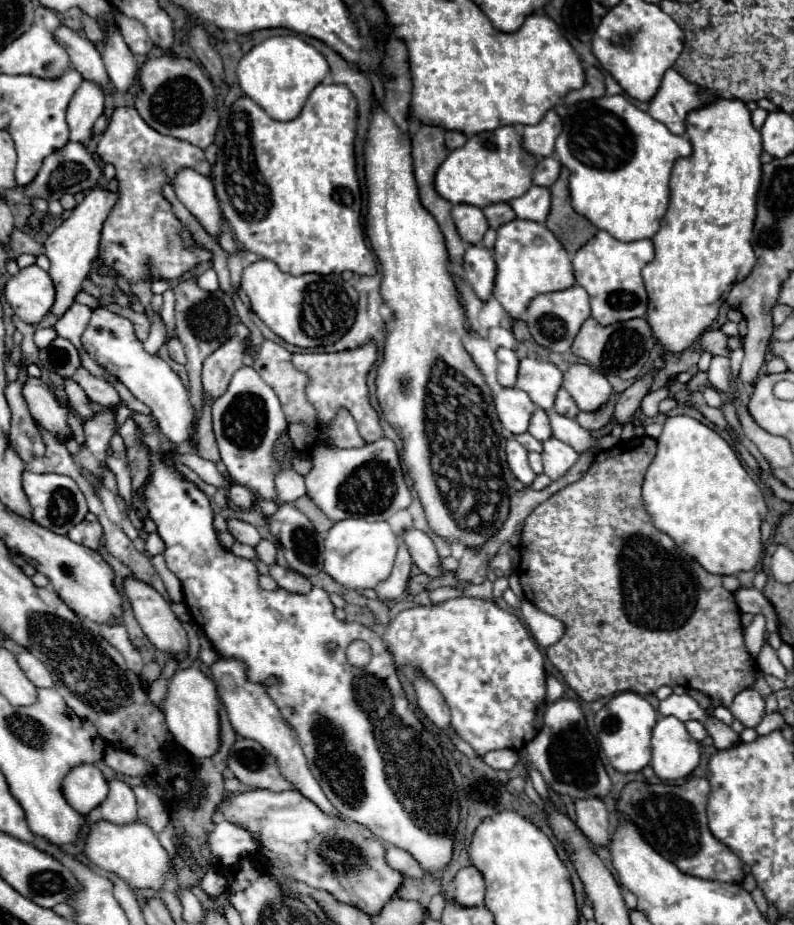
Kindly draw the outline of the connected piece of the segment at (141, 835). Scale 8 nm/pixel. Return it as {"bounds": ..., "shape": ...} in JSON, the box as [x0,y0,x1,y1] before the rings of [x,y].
{"bounds":[85,822,169,890],"shape":[[[111,822],[93,824],[85,844],[87,858],[105,872],[113,872],[123,878],[131,888],[153,888],[161,890],[165,886],[163,876],[169,872],[169,854],[161,846],[157,834],[141,822],[133,826],[113,826]]]}

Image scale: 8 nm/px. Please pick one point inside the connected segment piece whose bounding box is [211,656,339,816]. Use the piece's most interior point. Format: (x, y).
(252, 713)

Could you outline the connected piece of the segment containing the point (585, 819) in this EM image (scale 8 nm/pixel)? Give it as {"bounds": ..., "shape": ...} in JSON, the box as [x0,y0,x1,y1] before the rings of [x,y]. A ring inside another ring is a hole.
{"bounds":[575,796,609,846],"shape":[[[589,796],[575,800],[575,814],[577,826],[595,846],[609,844],[609,812],[603,798]]]}

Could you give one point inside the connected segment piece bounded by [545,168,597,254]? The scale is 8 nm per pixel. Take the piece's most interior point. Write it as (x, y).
(573, 230)

